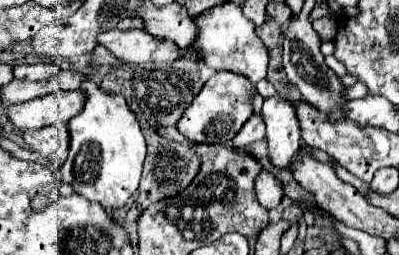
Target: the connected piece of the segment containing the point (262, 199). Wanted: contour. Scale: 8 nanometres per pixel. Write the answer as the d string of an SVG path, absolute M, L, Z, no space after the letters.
M263 171L255 179L255 193L257 193L257 201L263 207L277 207L283 199L283 185L273 175Z

